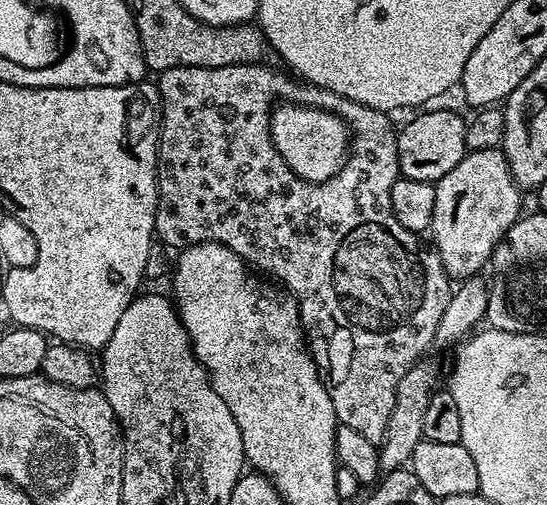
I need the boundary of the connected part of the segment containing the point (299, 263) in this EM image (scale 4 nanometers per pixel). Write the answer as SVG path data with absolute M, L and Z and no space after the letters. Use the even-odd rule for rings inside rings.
M248 62L223 68L176 66L170 70L160 71L159 78L161 78L161 82L159 81L161 108L157 143L157 211L153 225L156 237L160 241L162 238L169 246L177 246L176 248L184 248L194 242L221 242L224 246L230 246L244 262L249 263L250 267L256 268L262 275L280 283L297 300L307 349L313 355L313 362L318 371L323 372L338 423L355 429L371 442L376 444L384 442L387 422L391 420L391 412L395 408L395 392L399 388L399 380L407 376L407 372L414 364L422 361L424 354L421 353L434 345L433 337L436 334L436 328L439 327L439 320L443 317L443 308L447 308L447 300L451 296L451 279L445 273L437 251L426 243L425 247L421 243L422 239L407 228L403 228L403 224L395 220L395 212L391 212L391 188L397 182L401 172L397 155L398 127L393 126L392 120L389 119L392 117L384 110L367 108L358 102L340 98L338 94L331 93L327 88L312 86L310 82L294 80L292 77L289 79L279 71L272 70L269 64ZM277 94L282 94L282 99L296 100L302 106L328 110L344 119L351 131L351 145L345 166L333 178L327 179L326 182L308 182L296 175L284 162L283 156L276 150L270 130L270 115L278 101L276 100Z

